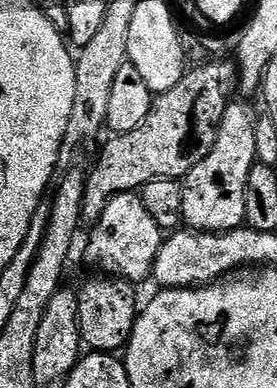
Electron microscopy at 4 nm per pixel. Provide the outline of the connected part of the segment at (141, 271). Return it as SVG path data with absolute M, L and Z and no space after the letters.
M124 191L111 197L111 201L107 201L107 209L103 209L99 221L92 224L90 231L93 232L89 235L89 248L86 249L85 255L101 270L101 273L134 285L140 284L140 279L148 280L152 276L153 266L163 242L163 232L159 225L155 225L151 213L147 213L147 205L143 205L140 194Z

